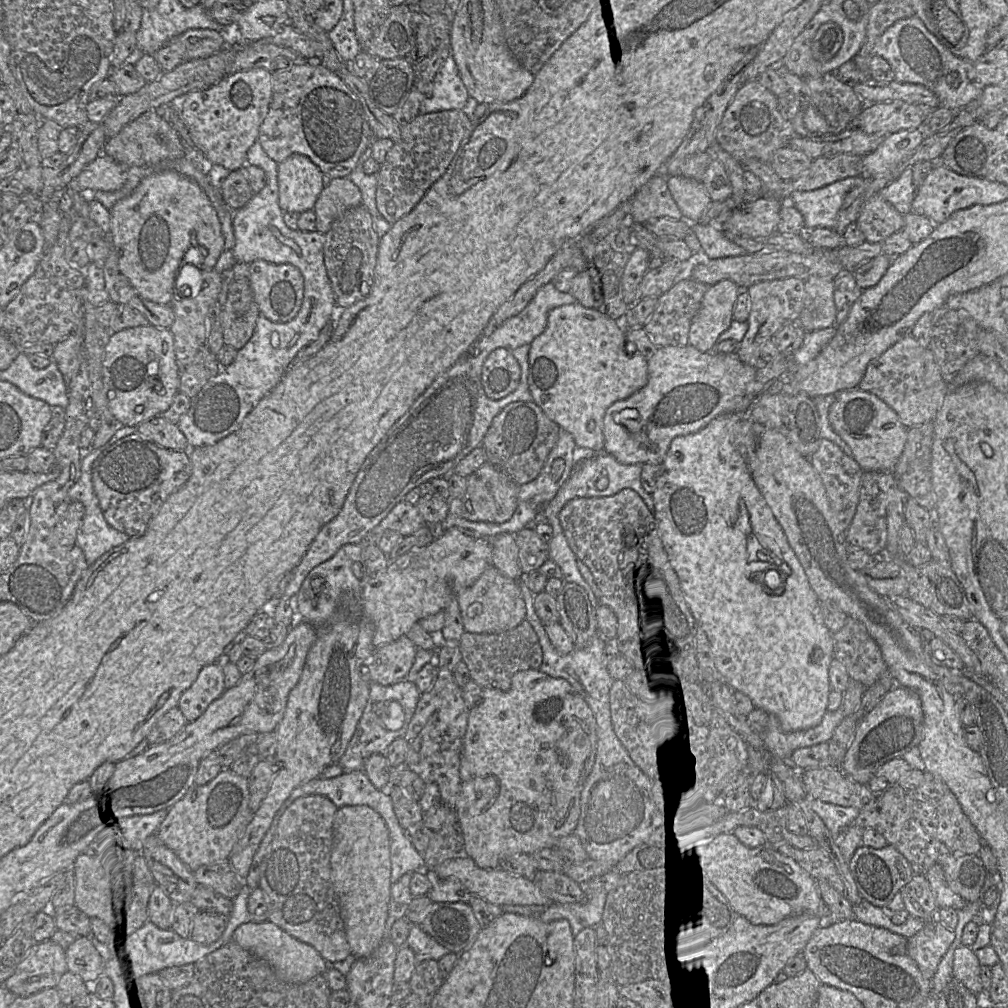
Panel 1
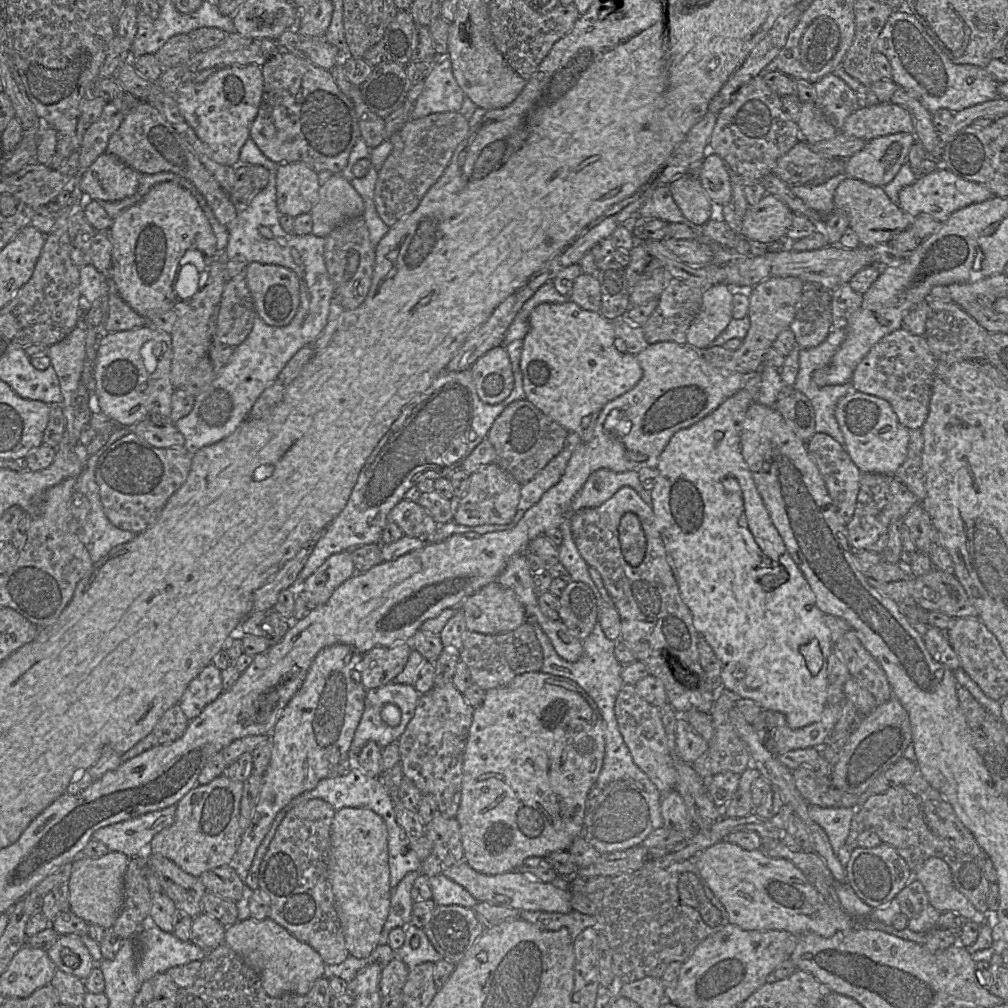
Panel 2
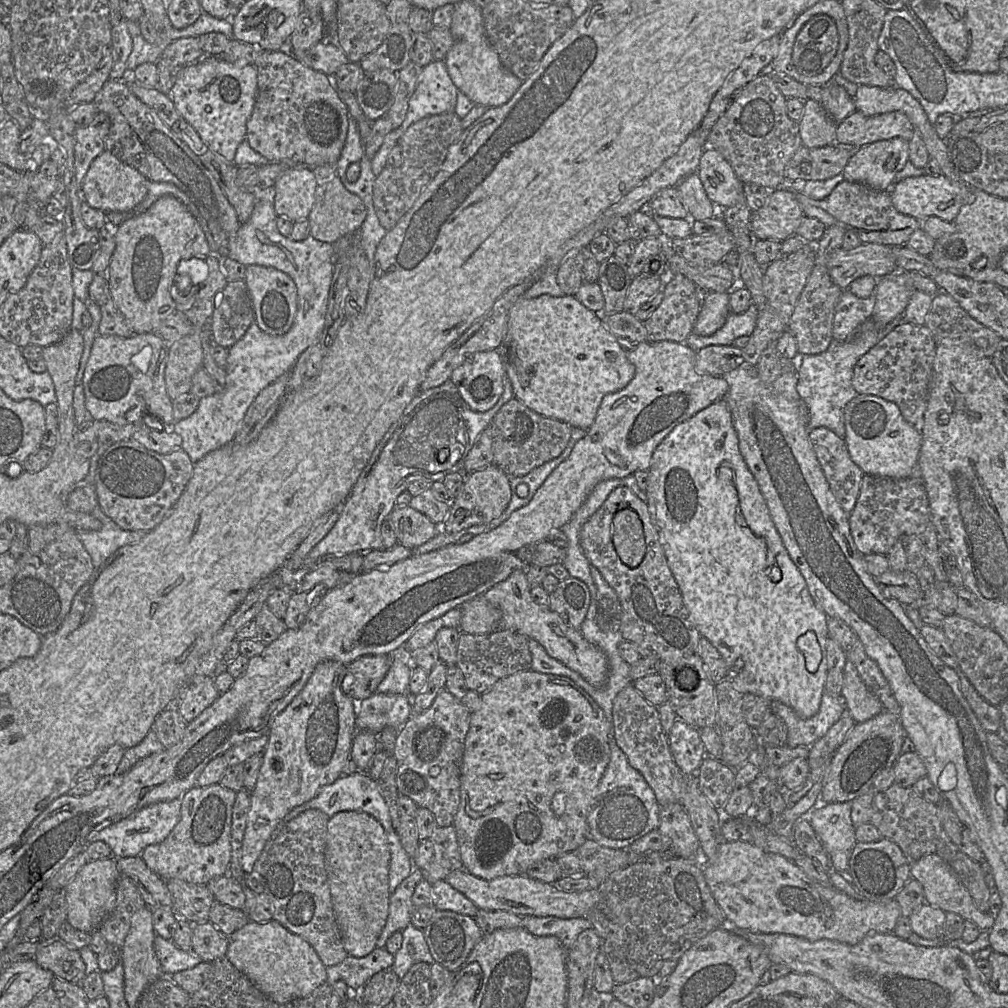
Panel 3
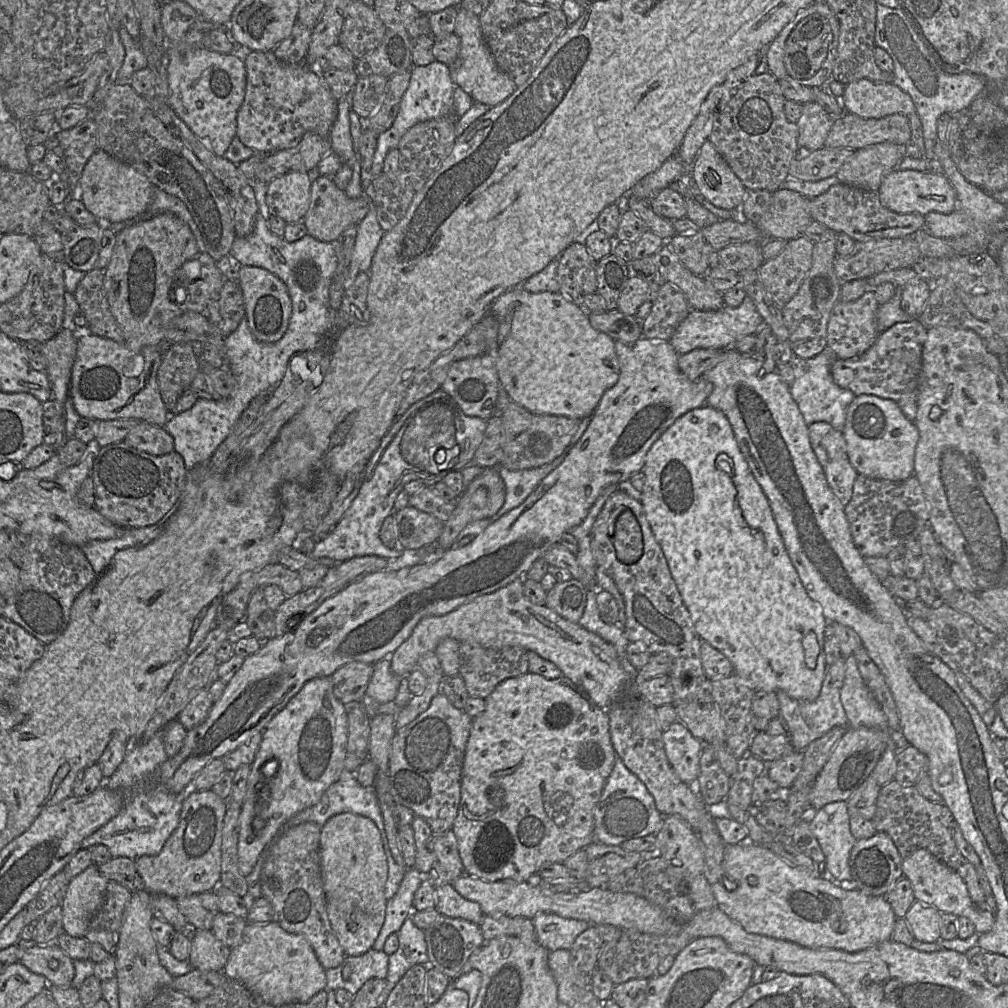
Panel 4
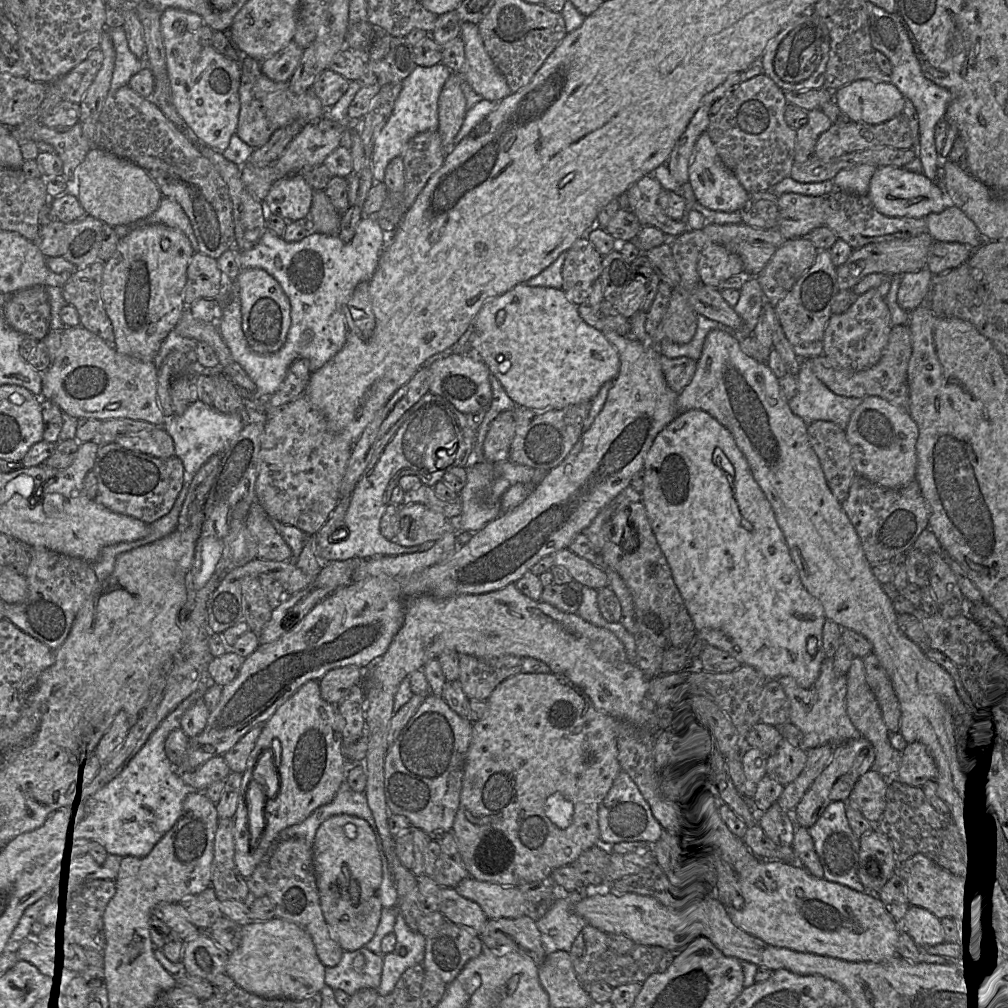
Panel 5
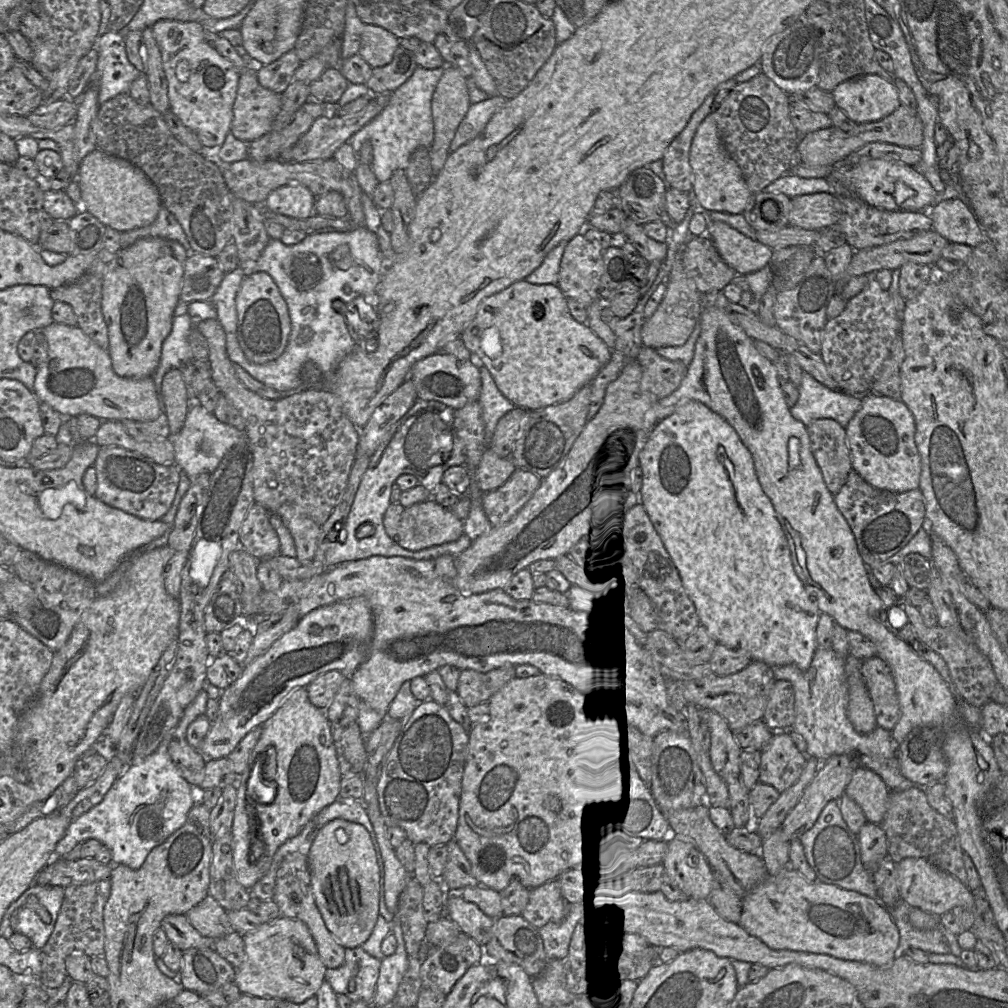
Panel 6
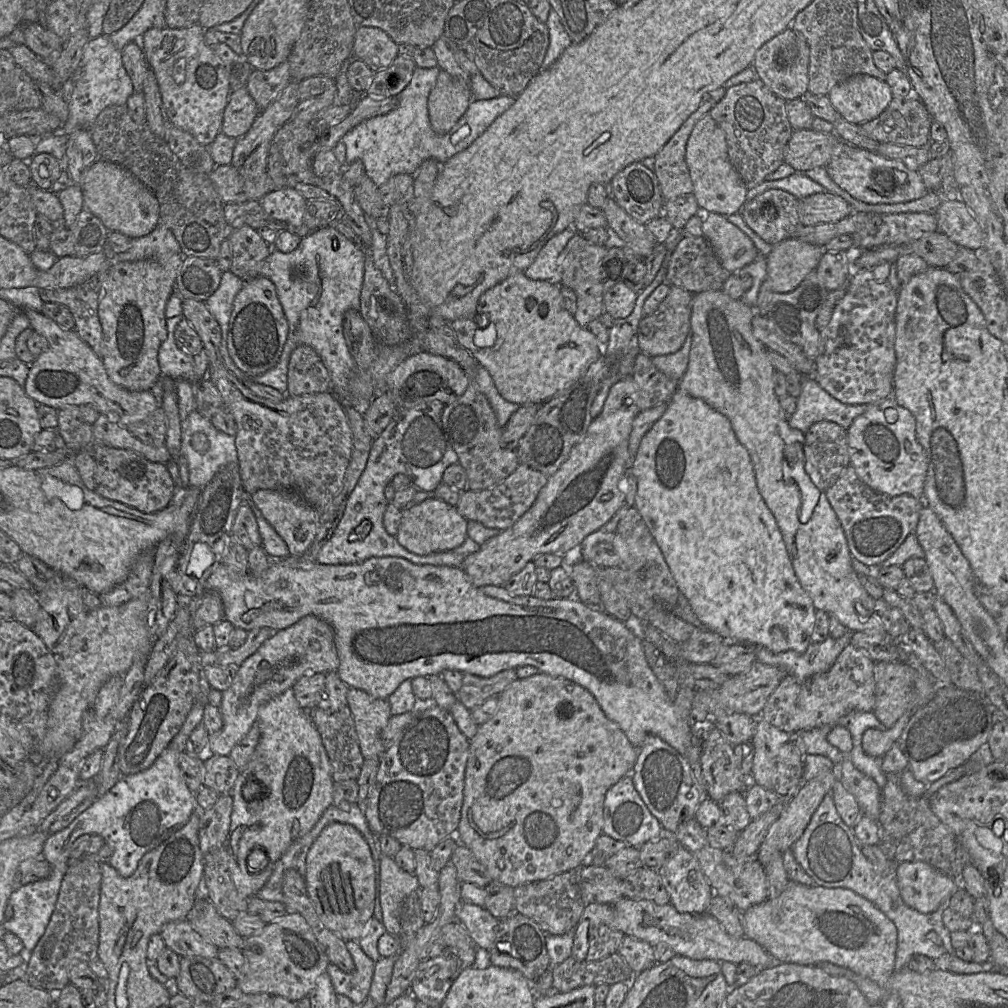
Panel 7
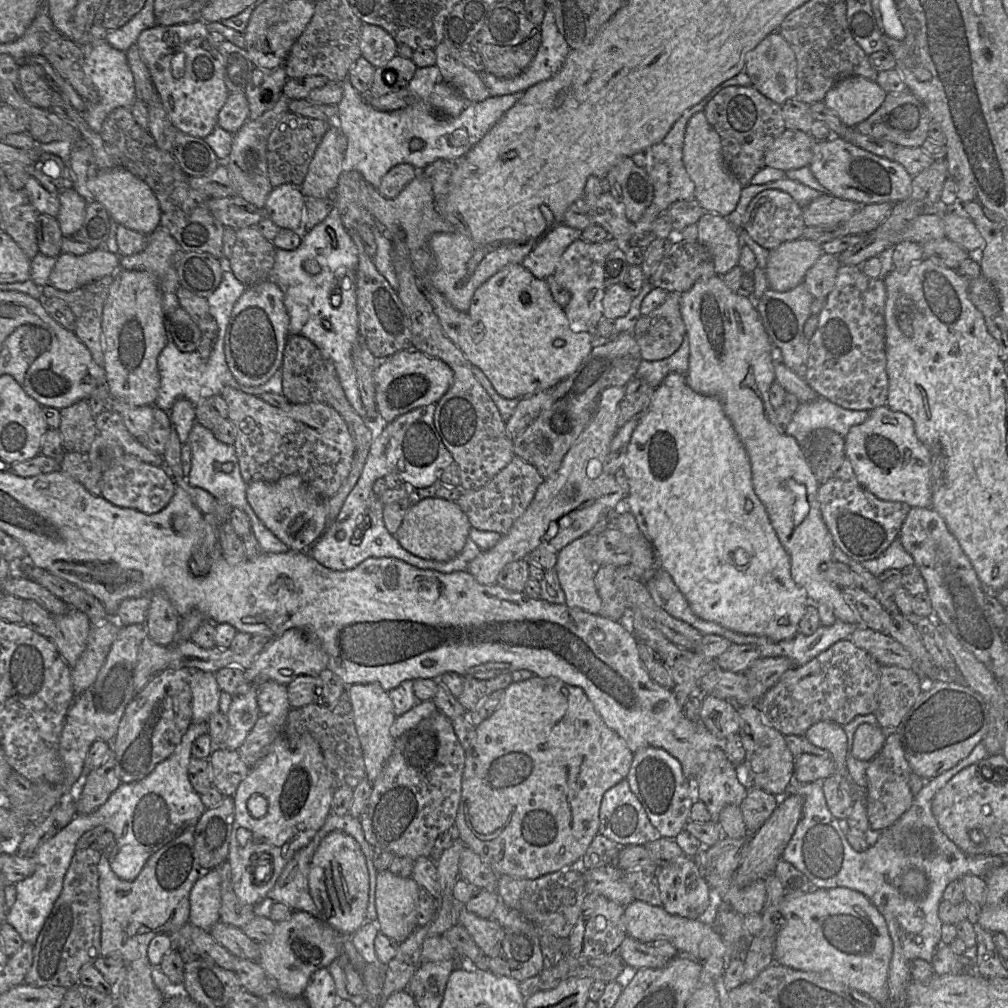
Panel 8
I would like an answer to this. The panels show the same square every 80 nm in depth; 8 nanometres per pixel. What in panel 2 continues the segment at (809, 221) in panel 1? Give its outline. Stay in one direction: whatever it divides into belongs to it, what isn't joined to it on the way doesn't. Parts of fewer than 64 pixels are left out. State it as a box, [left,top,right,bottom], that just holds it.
[793,173,847,217]

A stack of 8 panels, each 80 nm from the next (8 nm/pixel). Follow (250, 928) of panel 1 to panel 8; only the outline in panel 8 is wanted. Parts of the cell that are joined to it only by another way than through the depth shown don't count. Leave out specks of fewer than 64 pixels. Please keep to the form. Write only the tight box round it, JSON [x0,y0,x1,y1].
[258,911,350,997]

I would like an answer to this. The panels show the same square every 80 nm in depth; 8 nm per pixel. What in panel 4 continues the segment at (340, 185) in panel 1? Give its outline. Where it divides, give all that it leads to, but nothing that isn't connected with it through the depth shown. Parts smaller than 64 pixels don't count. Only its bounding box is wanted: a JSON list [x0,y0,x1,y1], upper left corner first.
[303,176,371,242]

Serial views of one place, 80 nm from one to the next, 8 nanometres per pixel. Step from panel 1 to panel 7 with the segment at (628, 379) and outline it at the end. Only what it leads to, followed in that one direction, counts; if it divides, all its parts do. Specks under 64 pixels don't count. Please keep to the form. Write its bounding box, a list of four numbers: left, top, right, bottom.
[450,272,603,405]

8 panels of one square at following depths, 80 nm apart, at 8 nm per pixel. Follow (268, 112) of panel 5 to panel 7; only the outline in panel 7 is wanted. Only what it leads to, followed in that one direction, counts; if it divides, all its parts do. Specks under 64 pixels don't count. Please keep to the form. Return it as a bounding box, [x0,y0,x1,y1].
[221,86,259,139]

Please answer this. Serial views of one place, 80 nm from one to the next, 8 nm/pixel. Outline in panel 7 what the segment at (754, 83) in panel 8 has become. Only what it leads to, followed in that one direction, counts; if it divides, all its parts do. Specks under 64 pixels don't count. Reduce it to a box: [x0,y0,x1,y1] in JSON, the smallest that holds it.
[752,28,809,101]

